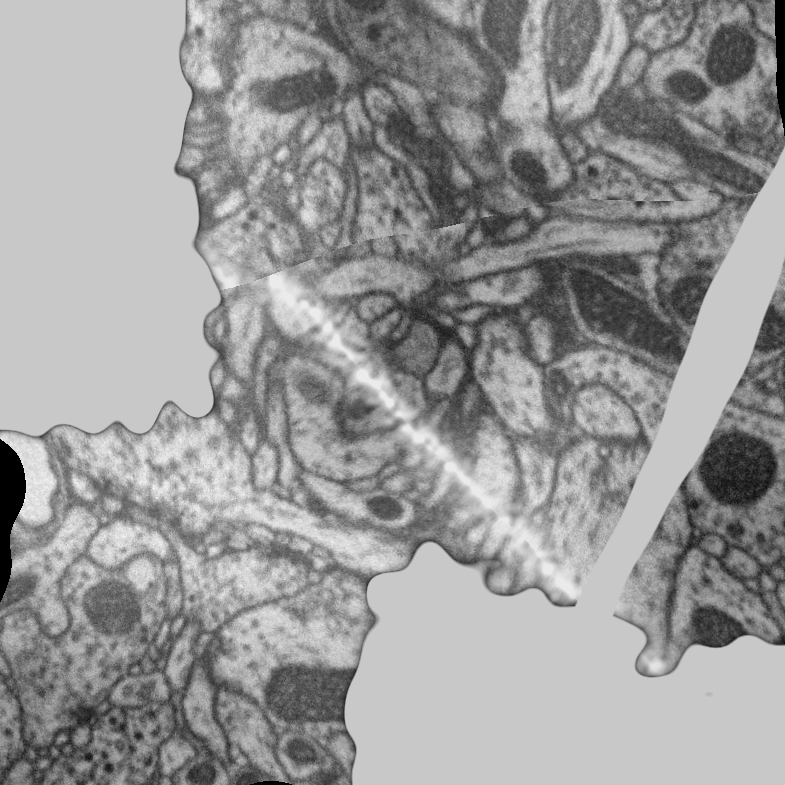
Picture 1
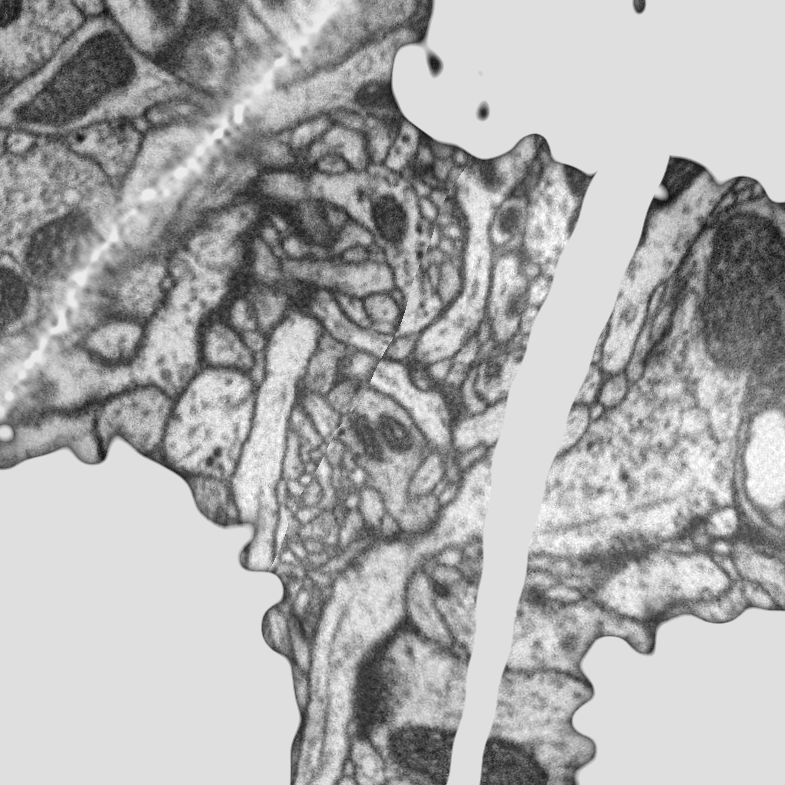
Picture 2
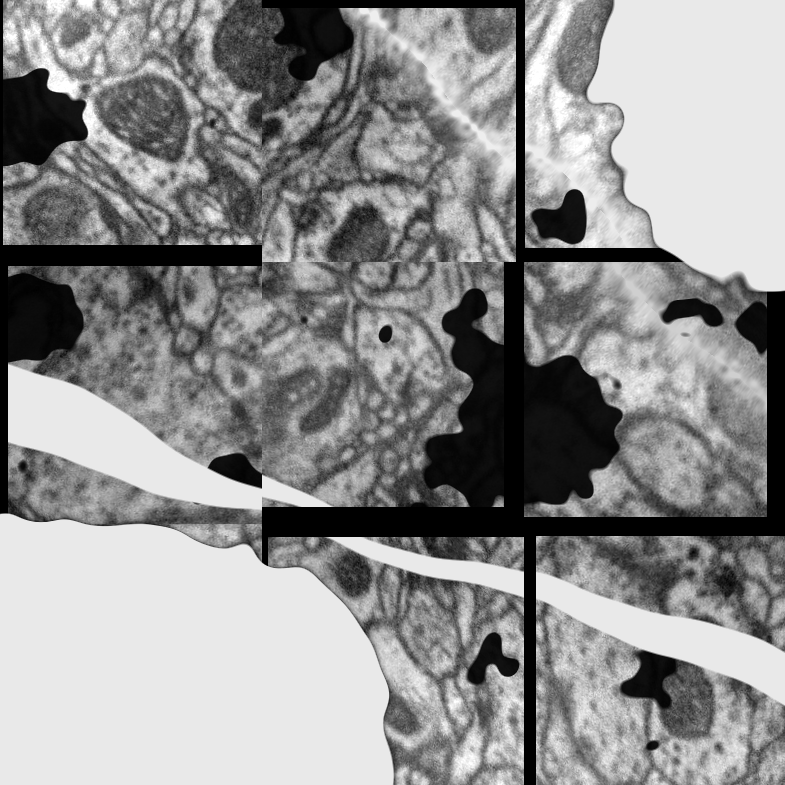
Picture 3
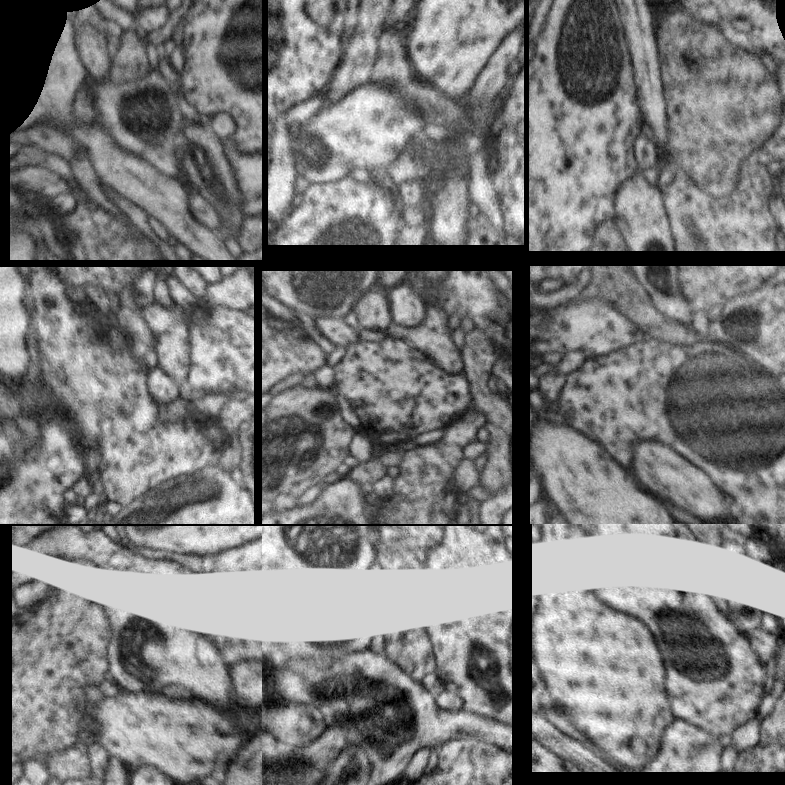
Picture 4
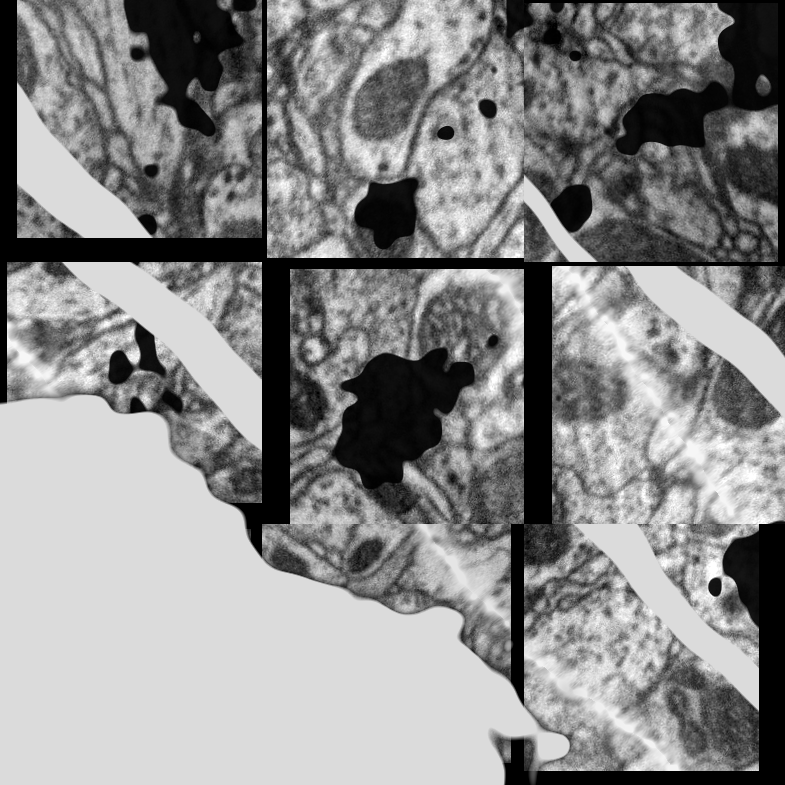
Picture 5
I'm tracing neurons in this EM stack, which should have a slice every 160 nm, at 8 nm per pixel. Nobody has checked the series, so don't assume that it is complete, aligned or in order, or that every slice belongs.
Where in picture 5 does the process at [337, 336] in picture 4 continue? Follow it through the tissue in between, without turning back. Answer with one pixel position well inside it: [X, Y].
[674, 561]

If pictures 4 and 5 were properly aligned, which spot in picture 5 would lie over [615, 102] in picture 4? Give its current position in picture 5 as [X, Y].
[719, 428]

